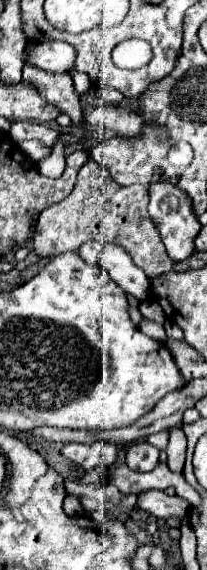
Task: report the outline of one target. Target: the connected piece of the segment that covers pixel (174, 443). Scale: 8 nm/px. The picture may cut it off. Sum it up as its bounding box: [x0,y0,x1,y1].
[166,427,186,473]

